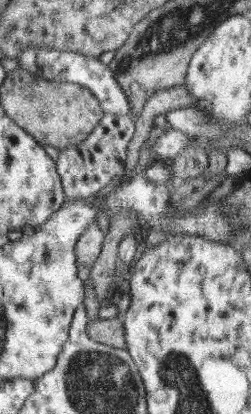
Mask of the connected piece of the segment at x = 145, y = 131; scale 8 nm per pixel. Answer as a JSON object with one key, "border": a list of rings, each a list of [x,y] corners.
{"border":[[[184,85],[158,91],[148,99],[141,114],[135,117],[136,132],[134,132],[134,138],[130,140],[128,154],[126,154],[126,166],[121,174],[130,174],[134,169],[140,146],[144,145],[144,141],[148,139],[149,131],[155,126],[154,120],[158,114],[167,114],[172,110],[194,107],[196,102],[198,99]]]}

